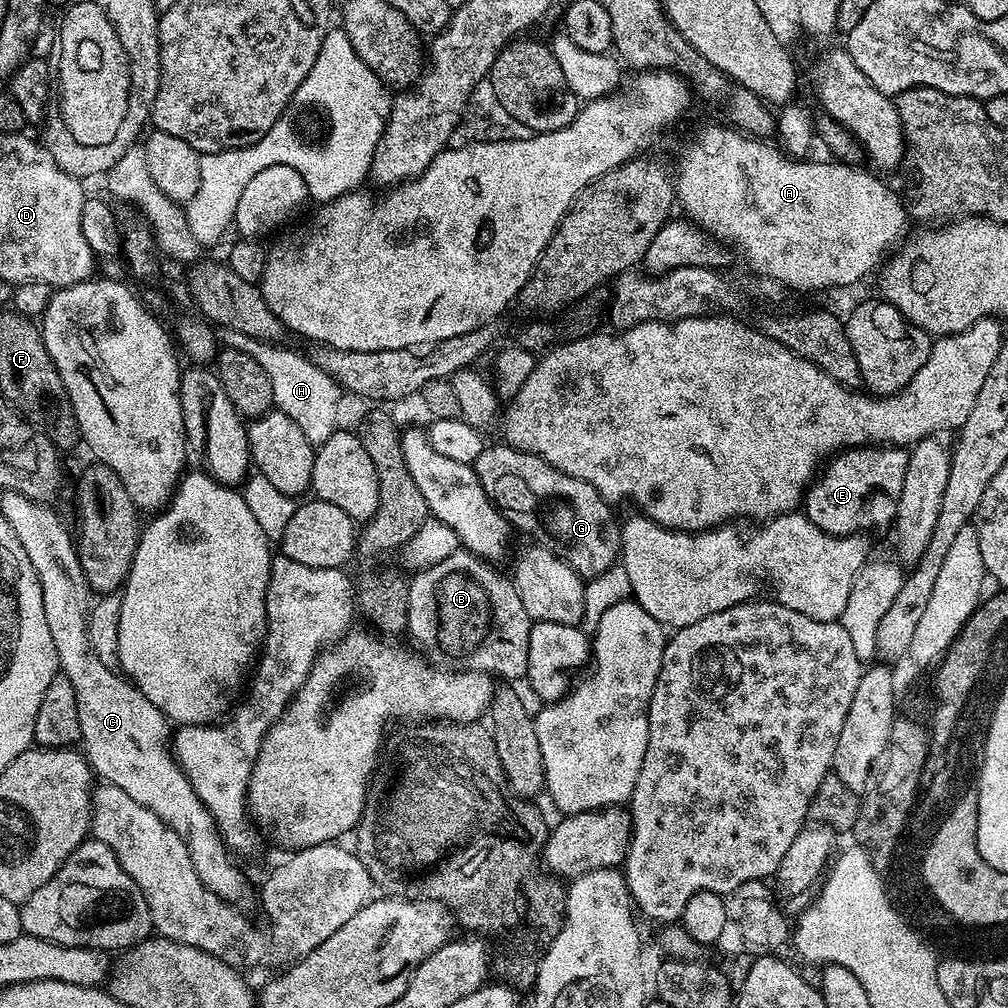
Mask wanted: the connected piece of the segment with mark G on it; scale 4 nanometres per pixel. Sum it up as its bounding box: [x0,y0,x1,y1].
[474,442,621,578]

